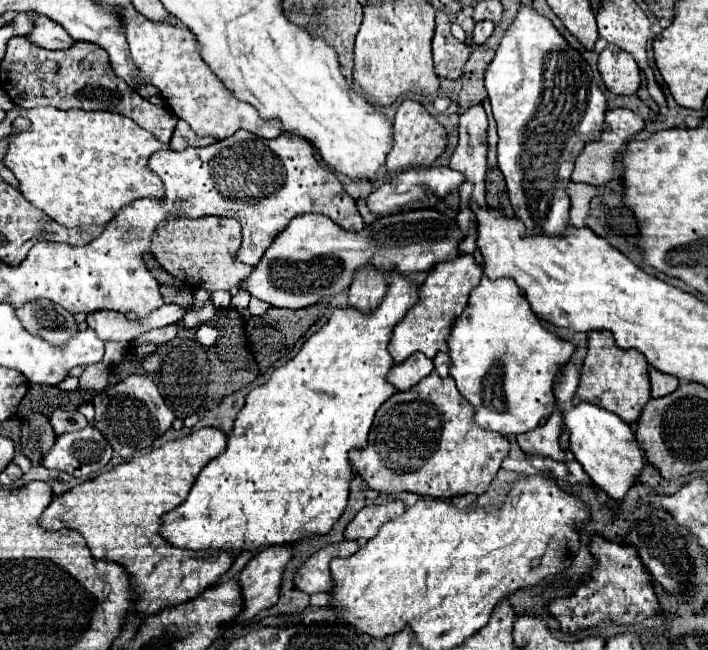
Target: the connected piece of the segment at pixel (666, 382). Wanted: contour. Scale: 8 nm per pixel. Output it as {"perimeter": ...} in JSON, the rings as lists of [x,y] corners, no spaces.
{"perimeter":[[[656,369],[650,371],[650,381],[652,381],[652,397],[664,397],[680,385],[680,381],[676,377],[656,371]]]}

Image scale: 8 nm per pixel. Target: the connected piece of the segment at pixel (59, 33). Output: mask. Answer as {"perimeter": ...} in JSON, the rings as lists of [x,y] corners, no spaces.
{"perimeter":[[[36,15],[34,31],[32,35],[28,35],[28,39],[44,49],[68,49],[72,47],[72,41],[74,41],[68,35],[68,31],[64,31],[64,27],[60,27],[58,23],[54,23],[44,15]]]}

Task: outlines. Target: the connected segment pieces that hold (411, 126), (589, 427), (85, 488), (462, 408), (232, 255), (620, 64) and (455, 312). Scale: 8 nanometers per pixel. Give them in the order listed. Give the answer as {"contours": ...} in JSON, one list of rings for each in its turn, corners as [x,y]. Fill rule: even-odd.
{"contours":[[[[404,99],[394,117],[394,147],[388,153],[386,169],[388,173],[396,173],[410,167],[428,167],[446,151],[446,145],[446,129],[436,121],[436,117],[432,117],[422,103],[414,99]]],[[[568,363],[562,367],[562,371],[556,375],[554,383],[554,395],[562,413],[562,419],[570,431],[570,451],[578,459],[578,463],[584,467],[584,471],[590,475],[590,479],[614,501],[622,501],[624,495],[632,485],[636,485],[638,477],[642,475],[642,469],[646,465],[644,449],[638,445],[632,429],[628,423],[620,421],[614,413],[600,409],[592,403],[582,401],[580,405],[572,405],[574,393],[578,387],[580,371],[574,363]]],[[[204,427],[194,431],[188,437],[170,441],[162,445],[160,449],[154,449],[148,455],[134,457],[126,463],[116,465],[112,471],[98,475],[96,479],[84,481],[64,495],[54,497],[54,501],[44,509],[40,517],[40,525],[48,531],[60,531],[60,529],[74,529],[78,531],[84,539],[86,545],[90,547],[90,553],[98,561],[114,561],[126,569],[130,575],[130,585],[132,585],[132,601],[134,609],[138,615],[154,615],[160,613],[164,607],[180,605],[186,603],[188,599],[198,597],[204,589],[214,585],[220,575],[224,575],[232,561],[234,555],[228,551],[186,551],[186,549],[176,549],[170,543],[166,543],[160,535],[160,517],[166,511],[172,511],[178,507],[190,493],[190,487],[194,485],[194,479],[202,471],[202,467],[218,457],[226,447],[226,435],[220,429]]],[[[432,371],[410,391],[398,391],[382,403],[368,445],[352,451],[350,463],[368,489],[386,497],[410,491],[434,499],[452,499],[466,493],[486,493],[508,449],[510,443],[504,435],[480,429],[474,423],[474,409],[460,395],[454,379],[442,379]]],[[[172,217],[166,219],[160,229],[154,231],[150,253],[154,259],[166,269],[170,275],[180,279],[186,287],[192,289],[206,289],[214,291],[228,291],[238,293],[238,283],[252,273],[252,265],[244,265],[236,259],[236,251],[240,247],[240,223],[236,219],[224,217]]],[[[608,45],[598,57],[598,71],[606,89],[614,95],[634,95],[640,87],[640,69],[632,55]]],[[[458,255],[454,261],[444,261],[432,267],[428,277],[420,285],[420,301],[416,301],[416,307],[412,307],[412,311],[408,311],[408,315],[404,315],[404,319],[398,323],[388,345],[388,351],[396,365],[418,351],[430,359],[438,351],[448,351],[446,335],[450,333],[456,317],[464,311],[468,295],[474,287],[478,287],[480,277],[482,269],[474,263],[472,255]]]]}

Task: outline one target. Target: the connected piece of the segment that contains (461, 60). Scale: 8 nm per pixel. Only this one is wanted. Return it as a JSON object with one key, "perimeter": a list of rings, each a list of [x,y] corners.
{"perimeter":[[[450,23],[436,25],[432,51],[434,51],[434,71],[438,77],[444,77],[444,79],[458,79],[470,57],[468,45],[458,41],[450,33]]]}

